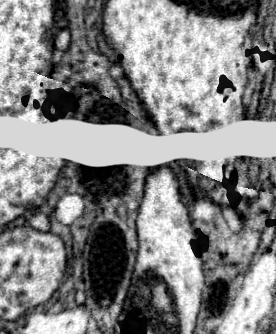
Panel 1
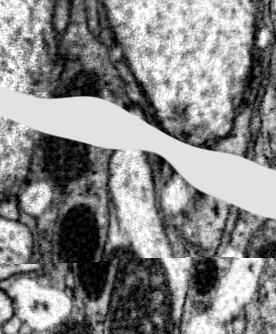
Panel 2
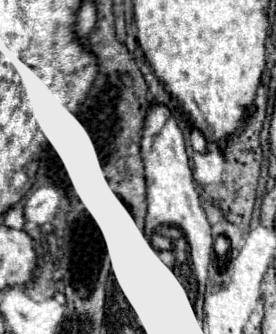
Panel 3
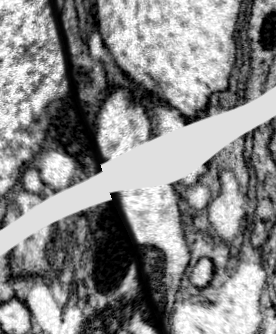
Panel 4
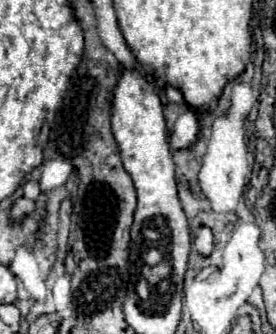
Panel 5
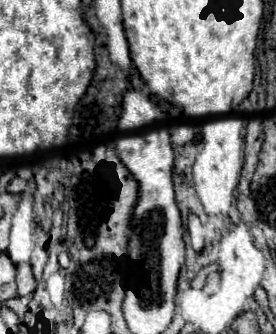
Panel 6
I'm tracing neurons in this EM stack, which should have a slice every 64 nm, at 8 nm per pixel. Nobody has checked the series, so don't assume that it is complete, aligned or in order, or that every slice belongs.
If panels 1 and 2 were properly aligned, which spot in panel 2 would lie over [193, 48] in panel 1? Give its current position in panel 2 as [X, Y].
[193, 32]

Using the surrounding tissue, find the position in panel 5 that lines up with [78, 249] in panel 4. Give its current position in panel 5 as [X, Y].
[66, 229]

